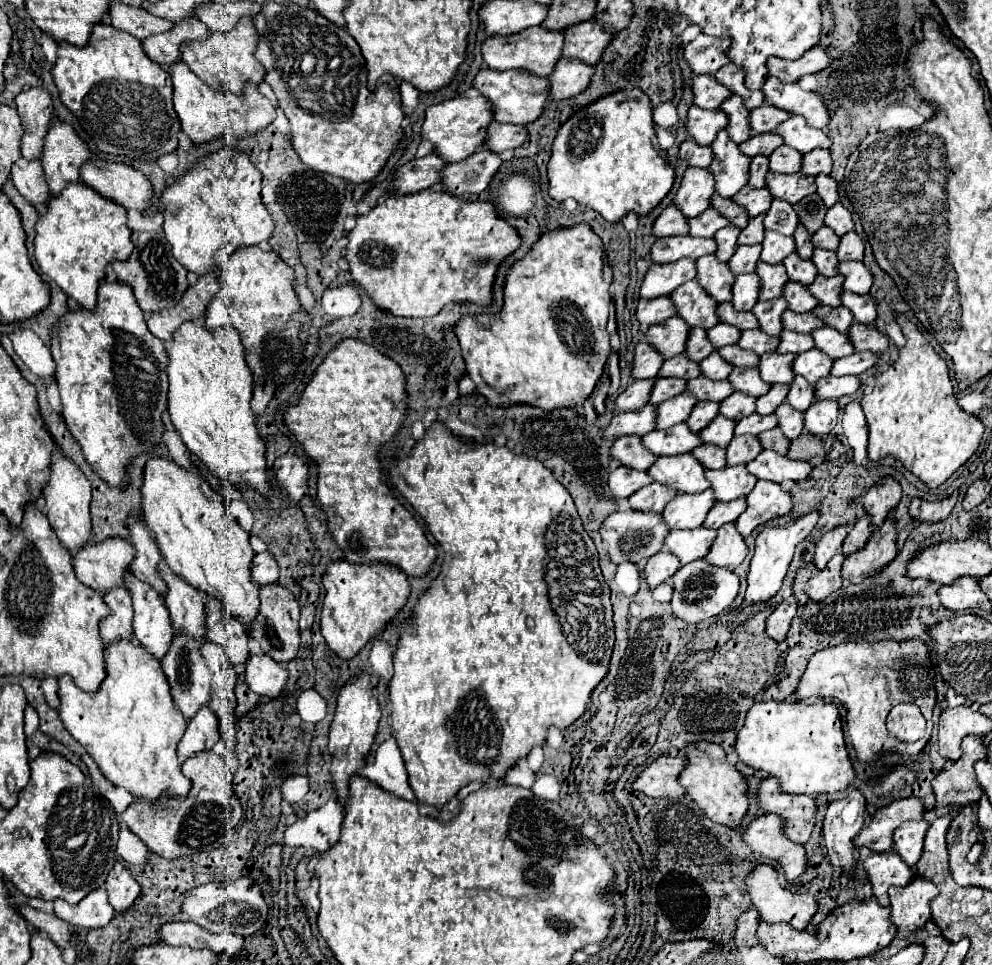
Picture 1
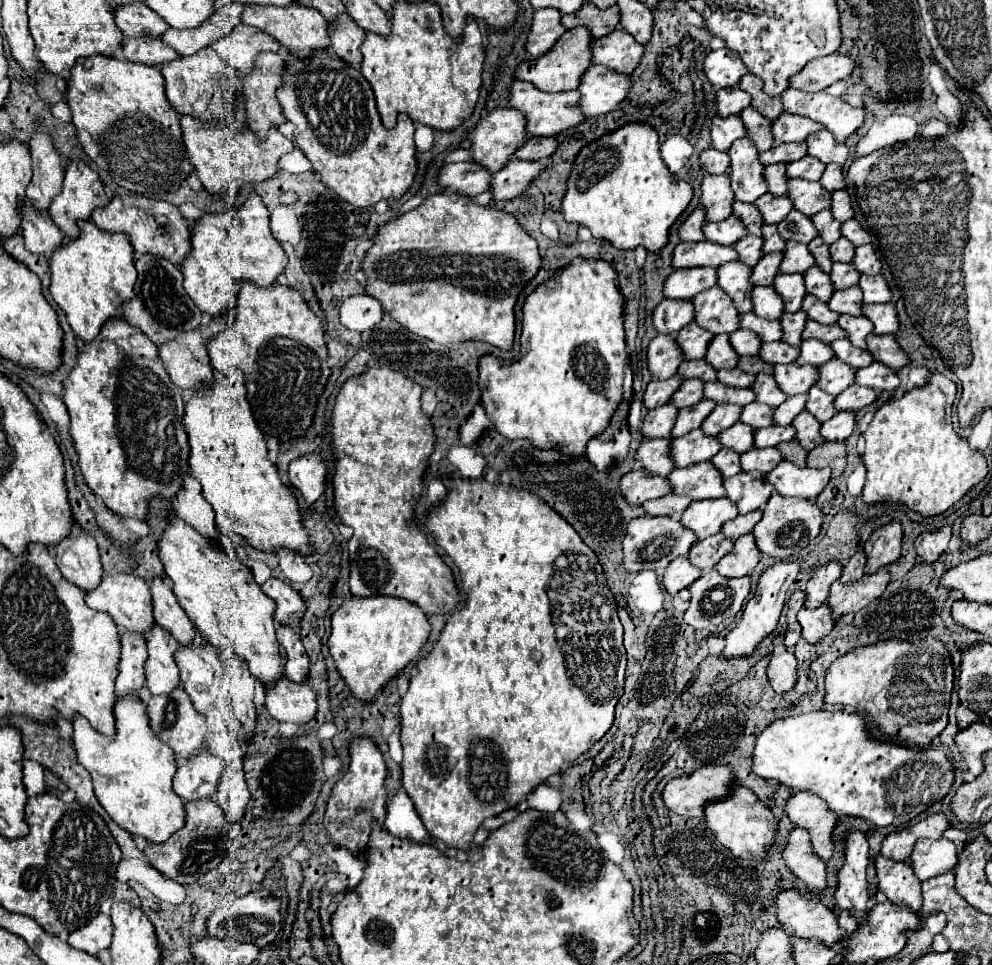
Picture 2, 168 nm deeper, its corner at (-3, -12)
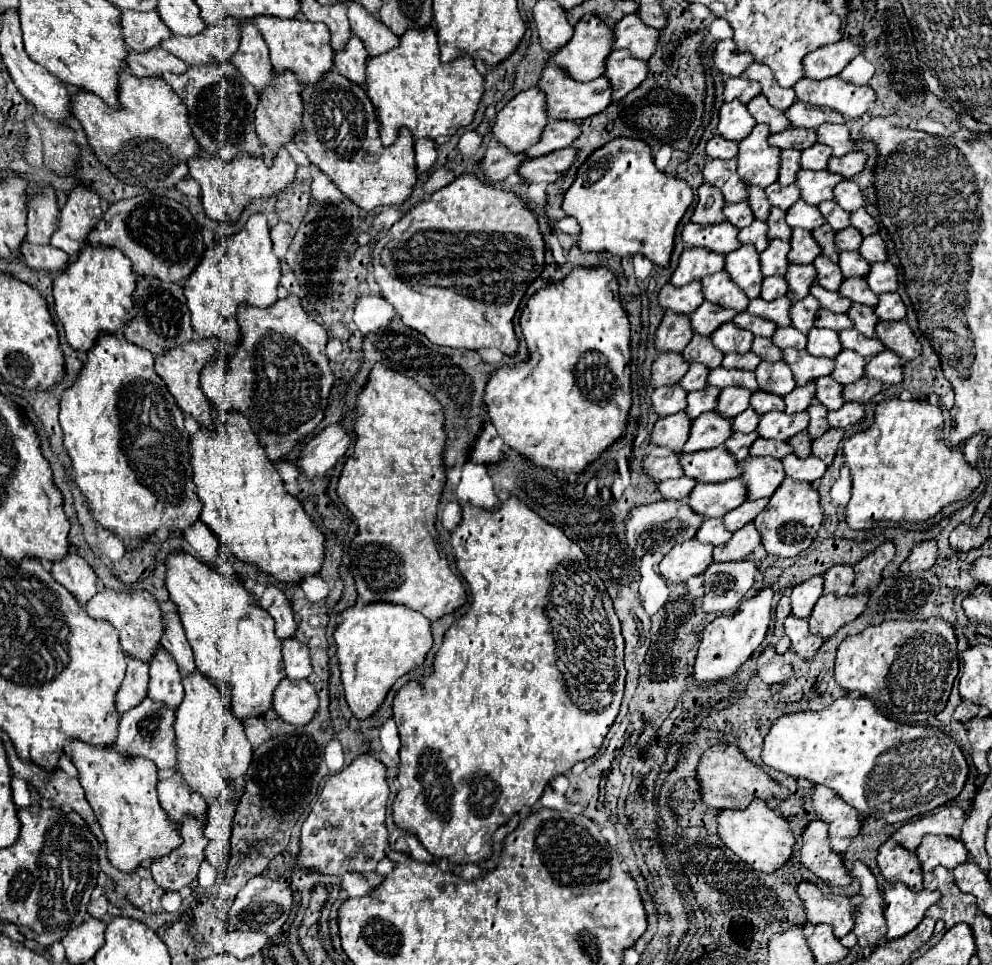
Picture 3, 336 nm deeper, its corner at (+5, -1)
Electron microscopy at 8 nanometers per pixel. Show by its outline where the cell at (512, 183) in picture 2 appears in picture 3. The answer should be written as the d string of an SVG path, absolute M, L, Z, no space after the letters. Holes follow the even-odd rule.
M566 147L566 149L560 149L556 153L548 153L548 155L526 159L526 161L522 161L518 165L516 175L528 185L530 183L538 183L538 181L552 183L552 181L560 179L562 173L572 165L574 155L576 155L576 149L574 147Z

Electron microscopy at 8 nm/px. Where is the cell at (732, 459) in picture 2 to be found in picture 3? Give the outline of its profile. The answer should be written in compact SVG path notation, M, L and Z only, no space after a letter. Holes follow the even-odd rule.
M754 431L754 433L750 433L750 435L732 433L724 447L728 449L728 453L730 453L734 459L742 461L744 457L748 457L748 447L752 445L752 439L756 439L756 437L758 437L758 433L756 433L756 431Z

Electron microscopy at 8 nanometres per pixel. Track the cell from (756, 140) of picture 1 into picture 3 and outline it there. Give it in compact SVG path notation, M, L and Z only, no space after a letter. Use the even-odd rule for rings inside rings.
M790 127L790 129L784 129L780 133L770 135L768 143L772 147L778 147L778 149L798 149L798 151L802 151L802 149L816 143L816 133L810 131L810 129Z

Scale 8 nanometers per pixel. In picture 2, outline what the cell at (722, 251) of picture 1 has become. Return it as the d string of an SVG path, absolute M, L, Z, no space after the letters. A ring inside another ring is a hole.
M748 234L748 236L742 238L734 248L736 248L736 252L740 254L740 260L742 260L744 264L756 266L756 260L760 260L760 256L764 256L762 244L764 244L764 238L758 238L758 236Z

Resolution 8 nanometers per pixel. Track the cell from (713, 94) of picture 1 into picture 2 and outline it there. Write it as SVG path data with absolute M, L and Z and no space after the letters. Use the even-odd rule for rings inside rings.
M738 86L720 88L716 92L716 106L718 106L718 114L722 118L726 118L730 114L740 114L744 108L750 106L750 102L752 102L752 96L748 96Z

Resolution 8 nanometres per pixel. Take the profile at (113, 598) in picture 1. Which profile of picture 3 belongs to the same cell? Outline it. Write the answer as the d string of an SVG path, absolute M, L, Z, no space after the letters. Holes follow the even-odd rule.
M126 653L126 675L114 697L116 709L124 713L132 709L132 705L138 705L146 695L146 687L148 687L148 665Z

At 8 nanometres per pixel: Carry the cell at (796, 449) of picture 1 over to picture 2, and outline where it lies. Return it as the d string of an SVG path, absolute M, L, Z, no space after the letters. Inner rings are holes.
M824 442L808 452L810 468L832 468L832 478L838 478L846 468L846 446L844 442Z

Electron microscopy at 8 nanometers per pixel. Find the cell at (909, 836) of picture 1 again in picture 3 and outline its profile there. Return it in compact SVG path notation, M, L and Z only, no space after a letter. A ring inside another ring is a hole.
M926 835L916 849L916 855L922 863L922 871L932 871L938 865L954 869L964 859L968 859L968 849L964 849L964 843L954 837Z

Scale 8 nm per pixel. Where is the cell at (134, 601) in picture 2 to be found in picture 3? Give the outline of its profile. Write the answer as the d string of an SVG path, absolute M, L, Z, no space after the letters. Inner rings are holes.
M102 587L88 603L86 603L86 611L90 613L90 617L96 619L106 619L110 621L118 633L120 633L120 645L126 653L130 653L132 657L138 657L142 661L150 661L154 655L156 645L160 643L162 637L162 611L158 607L158 601L154 599L152 593L138 589L138 591L114 591L108 587Z

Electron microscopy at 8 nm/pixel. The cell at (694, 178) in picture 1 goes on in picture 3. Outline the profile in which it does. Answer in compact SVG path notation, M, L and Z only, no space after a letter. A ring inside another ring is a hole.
M712 159L704 165L702 175L704 175L704 183L716 187L728 205L746 201L746 197L748 197L746 185L740 181L740 177L736 173L736 159L730 159L730 161Z

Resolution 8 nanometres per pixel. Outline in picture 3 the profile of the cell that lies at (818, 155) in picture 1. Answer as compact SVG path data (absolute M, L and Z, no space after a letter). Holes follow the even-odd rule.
M854 151L854 153L848 153L844 157L830 157L828 171L838 173L844 179L850 179L852 175L856 175L864 169L864 161L866 161L866 155L862 151Z

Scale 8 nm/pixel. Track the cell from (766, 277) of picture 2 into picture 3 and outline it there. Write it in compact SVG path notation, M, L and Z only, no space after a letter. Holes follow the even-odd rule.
M772 239L768 247L760 253L760 269L764 277L784 275L788 269L788 243L780 239Z

